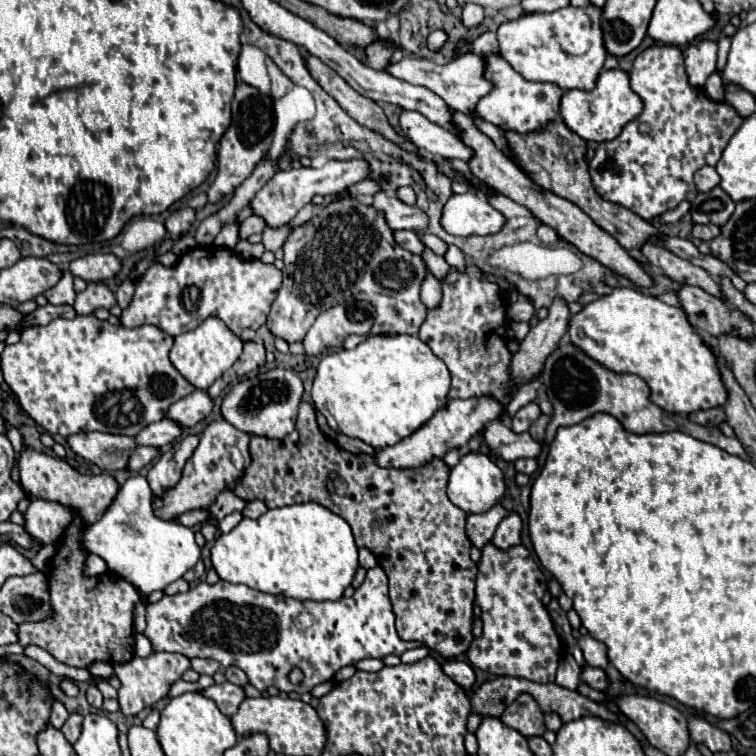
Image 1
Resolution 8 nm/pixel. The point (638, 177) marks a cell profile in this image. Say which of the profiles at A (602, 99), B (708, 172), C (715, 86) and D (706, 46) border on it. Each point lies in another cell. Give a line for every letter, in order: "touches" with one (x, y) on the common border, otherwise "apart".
A: touches (630, 120)
B: touches (696, 172)
C: touches (709, 97)
D: touches (686, 72)

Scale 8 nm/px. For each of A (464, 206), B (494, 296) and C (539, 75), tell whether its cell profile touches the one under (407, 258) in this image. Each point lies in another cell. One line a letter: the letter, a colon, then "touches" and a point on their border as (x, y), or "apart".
A: apart
B: touches (422, 322)
C: apart

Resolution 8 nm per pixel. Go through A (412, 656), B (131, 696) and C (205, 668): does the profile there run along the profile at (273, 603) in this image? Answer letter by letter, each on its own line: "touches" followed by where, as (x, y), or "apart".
A: touches (409, 649)
B: touches (173, 652)
C: touches (209, 658)

